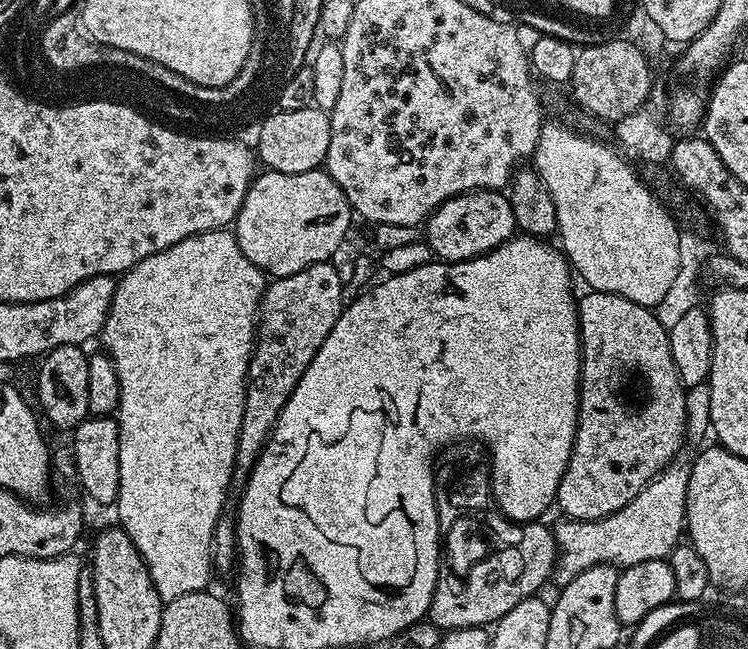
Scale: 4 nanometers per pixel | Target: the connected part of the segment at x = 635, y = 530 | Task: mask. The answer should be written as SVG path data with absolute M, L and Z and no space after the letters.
M691 455L676 456L634 499L626 502L622 510L603 516L600 520L560 518L554 524L557 551L554 580L557 580L557 585L570 583L578 574L582 574L582 570L590 570L590 566L610 564L626 569L638 562L667 558L681 543L686 532L686 498L692 462Z

